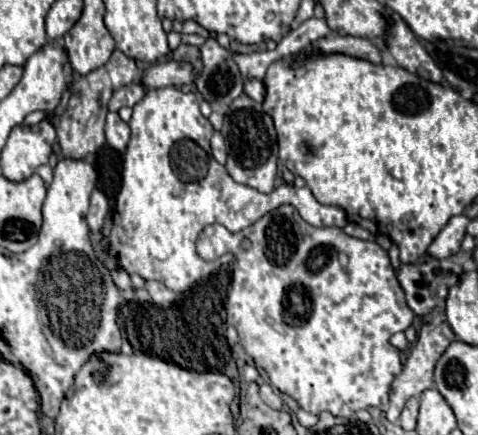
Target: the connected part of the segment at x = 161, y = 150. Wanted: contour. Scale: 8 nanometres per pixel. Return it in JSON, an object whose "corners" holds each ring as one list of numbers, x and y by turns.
{"corners":[[177,87,147,89,145,99,133,107,133,117,129,121,129,127,131,127,131,141,123,157,121,189,119,189,117,207,113,213,113,229,107,239,107,255,115,259,115,263,121,269,125,269,129,275,139,275,145,281,161,281,175,293,183,295,191,291,199,281,215,275,225,263,233,259,231,253,225,253,215,261,203,261,197,255,195,241,207,225,219,223,231,233,237,233,253,225,265,213,285,203,293,205,309,225,315,225,315,227,347,225,347,217,343,209,321,205,307,187,297,189,293,185,281,185,273,193,265,195,265,193,257,193,255,189,249,189,247,185,235,183,225,173,225,167,219,165,211,155,209,137,213,135,213,127,209,119,201,115,197,97,193,93,181,93]]}

